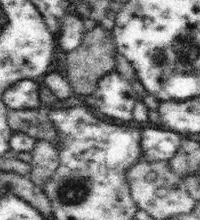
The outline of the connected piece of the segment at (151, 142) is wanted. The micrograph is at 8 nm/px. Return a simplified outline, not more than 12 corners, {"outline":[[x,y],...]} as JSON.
{"outline":[[145,127],[140,147],[148,162],[174,158],[184,136]]}

